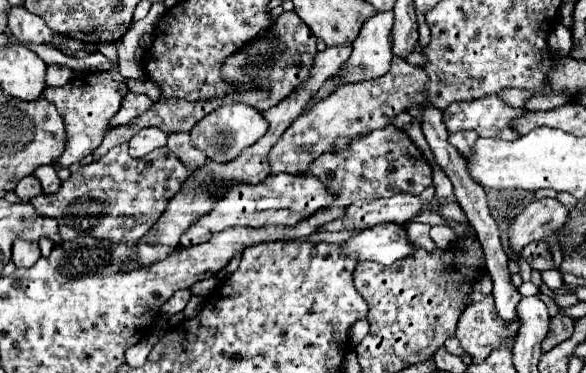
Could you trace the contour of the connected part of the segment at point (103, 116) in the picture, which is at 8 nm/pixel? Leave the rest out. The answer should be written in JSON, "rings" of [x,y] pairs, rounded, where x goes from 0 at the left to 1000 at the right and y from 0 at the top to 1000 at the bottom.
{"rings":[[[148,193],[121,209],[111,231],[101,236],[77,236],[73,257],[84,273],[94,273],[101,306],[111,316],[111,354],[114,354],[114,397],[101,424],[101,440],[118,450],[121,440],[135,434],[148,413],[155,413],[176,375],[186,322],[200,306],[206,268],[220,247],[213,220],[193,214],[193,198],[183,193]]]}

